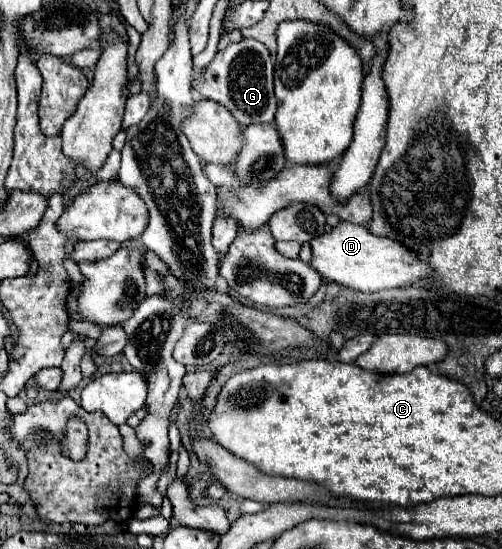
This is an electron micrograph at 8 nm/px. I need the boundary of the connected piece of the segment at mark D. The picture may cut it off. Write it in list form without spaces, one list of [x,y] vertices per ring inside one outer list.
[[[342,221],[332,231],[314,237],[310,241],[310,247],[312,247],[310,265],[314,265],[314,269],[324,281],[338,283],[342,287],[362,293],[406,287],[424,279],[430,273],[428,265],[420,261],[416,253],[402,247],[398,241],[376,237],[364,225],[354,225],[350,221]]]

